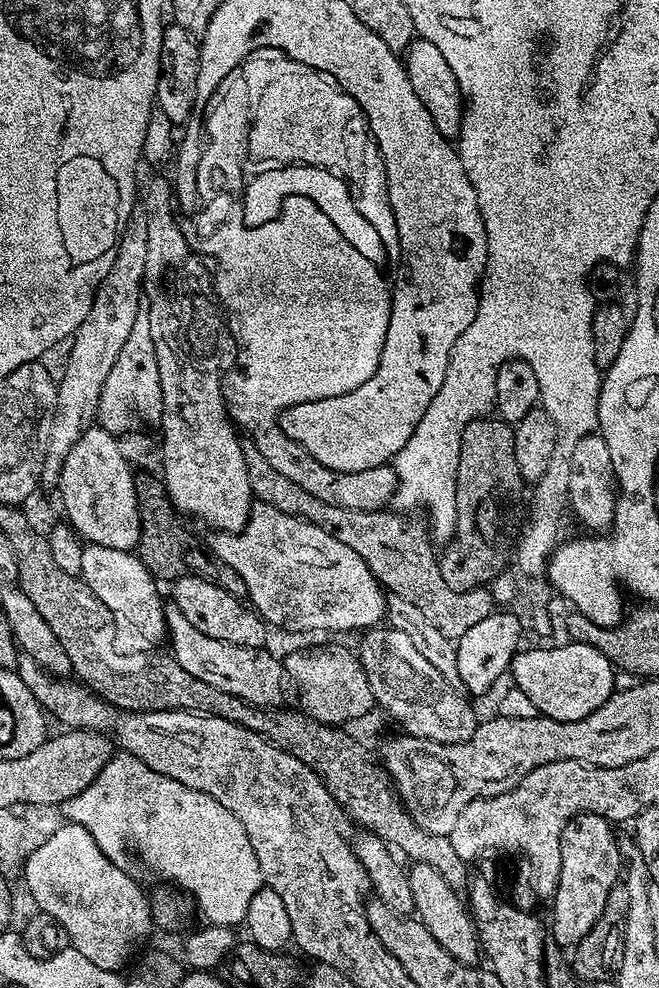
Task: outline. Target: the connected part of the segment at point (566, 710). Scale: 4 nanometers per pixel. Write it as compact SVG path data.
M575 642L565 643L565 648L528 648L517 651L512 658L510 669L510 680L515 687L522 690L522 694L530 697L530 702L534 702L537 713L542 716L548 716L551 720L558 722L578 722L598 706L602 706L611 698L615 686L615 671L612 663L594 646L586 646Z

